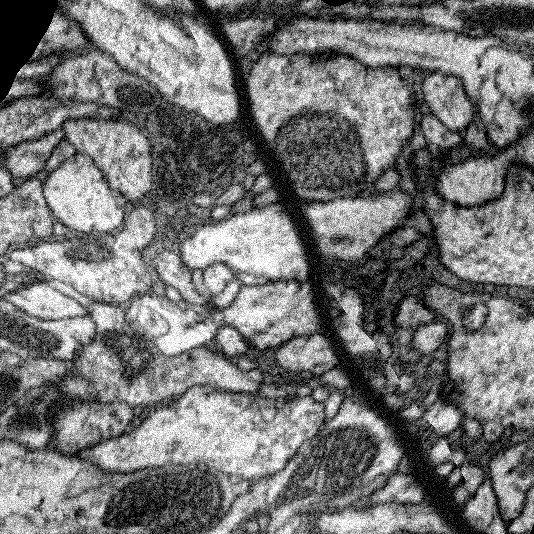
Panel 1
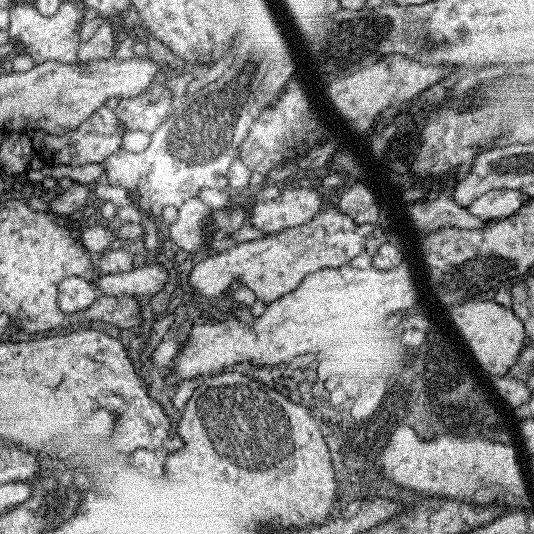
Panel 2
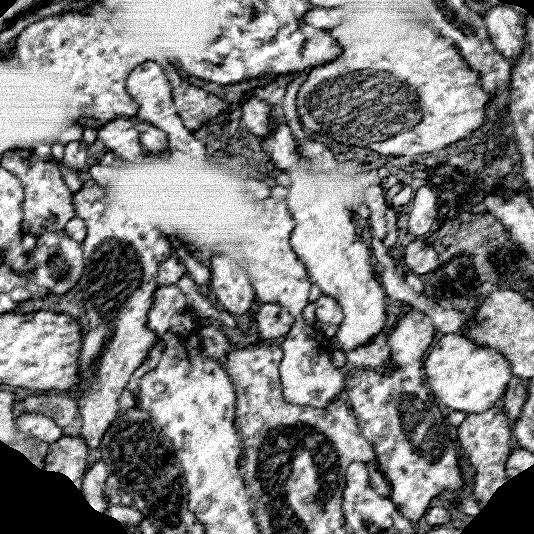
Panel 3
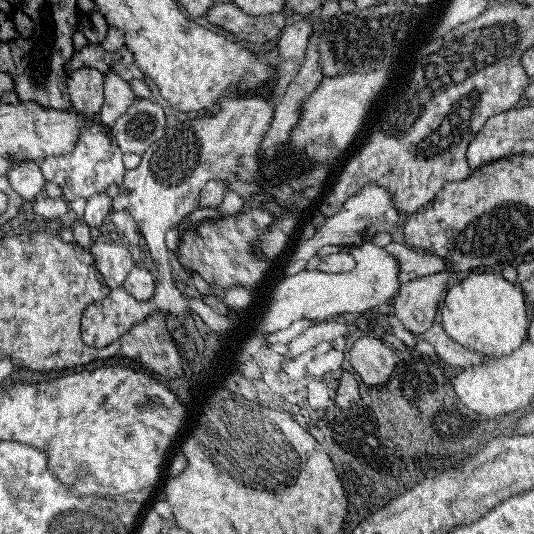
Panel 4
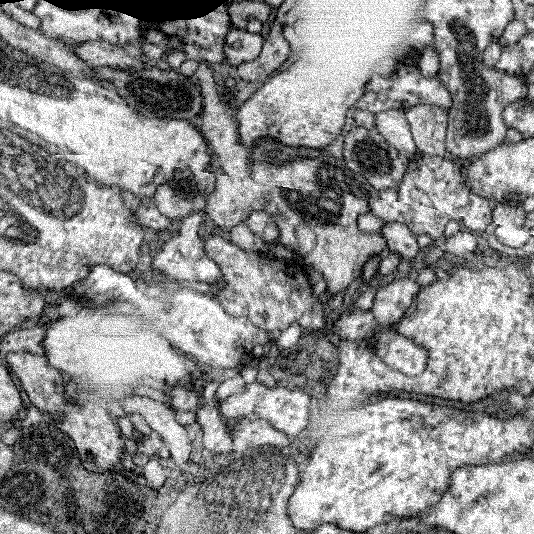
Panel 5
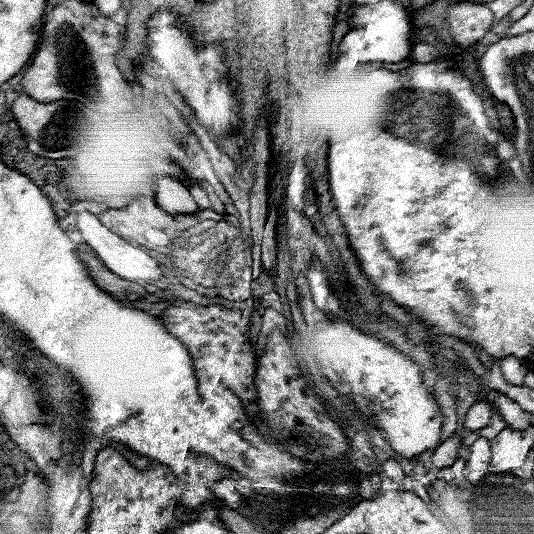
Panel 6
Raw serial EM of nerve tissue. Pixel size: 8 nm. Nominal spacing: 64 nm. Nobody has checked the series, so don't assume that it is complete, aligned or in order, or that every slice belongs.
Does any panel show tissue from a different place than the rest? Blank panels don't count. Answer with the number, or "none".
6

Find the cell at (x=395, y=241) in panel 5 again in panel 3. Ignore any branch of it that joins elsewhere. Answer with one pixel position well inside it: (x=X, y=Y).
(x=76, y=153)

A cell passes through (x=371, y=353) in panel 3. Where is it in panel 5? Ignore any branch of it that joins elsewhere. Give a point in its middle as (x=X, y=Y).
(x=28, y=340)

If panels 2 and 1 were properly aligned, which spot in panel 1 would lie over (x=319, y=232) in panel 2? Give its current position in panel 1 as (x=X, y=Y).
(x=278, y=321)

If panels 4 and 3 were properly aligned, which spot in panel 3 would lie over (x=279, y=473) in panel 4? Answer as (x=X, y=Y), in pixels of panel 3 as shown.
(x=417, y=102)

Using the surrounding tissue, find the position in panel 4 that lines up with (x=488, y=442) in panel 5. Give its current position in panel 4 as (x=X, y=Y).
(x=18, y=423)

